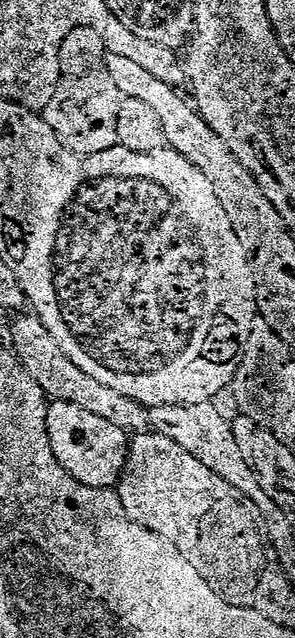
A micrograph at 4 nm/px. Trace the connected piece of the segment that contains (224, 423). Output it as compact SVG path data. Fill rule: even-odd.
M211 401L188 406L177 404L153 406L146 411L145 418L149 426L151 422L150 429L154 433L169 436L169 440L181 444L181 448L185 448L189 456L201 460L201 464L205 464L209 472L217 472L217 476L221 476L225 484L233 484L237 492L241 492L246 498L253 499L255 506L258 510L262 510L264 515L269 516L276 511L273 500L269 500L269 496L265 496L259 490L257 480L251 475L249 464L245 464L245 456L241 456L241 448L237 448L237 440L233 436L233 428L228 415L217 411Z

